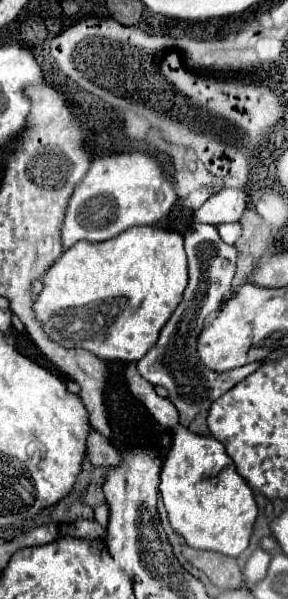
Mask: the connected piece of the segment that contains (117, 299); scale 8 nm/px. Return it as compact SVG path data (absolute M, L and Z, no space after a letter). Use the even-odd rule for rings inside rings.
M132 227L102 243L80 241L62 253L44 275L44 289L38 295L34 311L44 331L64 347L86 349L104 361L136 363L158 341L160 329L182 301L186 283L184 237L158 227Z

